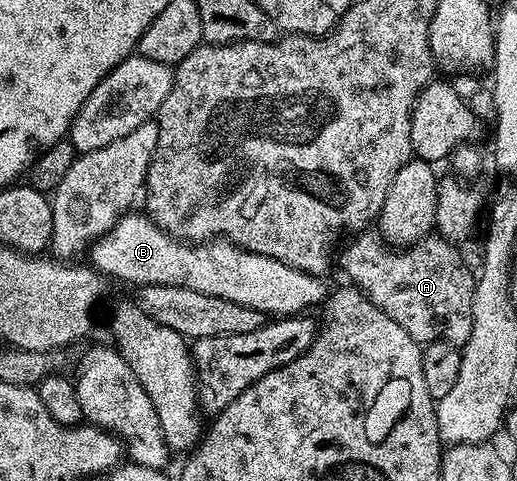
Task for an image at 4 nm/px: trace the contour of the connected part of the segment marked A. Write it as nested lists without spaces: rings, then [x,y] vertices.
[[[370,229],[355,234],[351,239],[354,240],[352,240],[351,243],[343,249],[343,251],[340,251],[340,263],[342,259],[342,267],[346,270],[347,277],[350,278],[347,280],[349,280],[353,286],[360,288],[361,291],[365,293],[379,309],[381,309],[384,313],[388,313],[388,317],[392,317],[396,321],[396,325],[400,325],[400,329],[404,329],[408,332],[408,337],[412,337],[420,345],[435,343],[436,341],[463,345],[468,341],[469,335],[472,333],[472,303],[476,275],[474,271],[470,272],[469,265],[462,260],[462,255],[458,252],[459,248],[455,246],[455,244],[451,243],[448,239],[443,239],[442,236],[437,233],[431,233],[427,235],[426,238],[419,241],[419,243],[414,243],[411,247],[399,249],[393,245],[388,245],[381,235]]]

